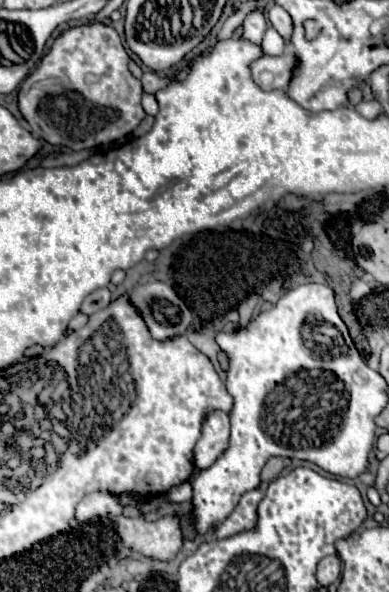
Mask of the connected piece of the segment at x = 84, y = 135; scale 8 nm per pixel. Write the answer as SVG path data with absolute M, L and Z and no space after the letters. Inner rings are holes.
M94 21L88 25L76 25L62 31L48 53L42 57L38 69L22 83L18 91L18 109L28 121L30 131L56 147L68 147L72 151L106 145L130 135L146 117L140 97L144 93L140 79L128 69L128 53L114 27Z

